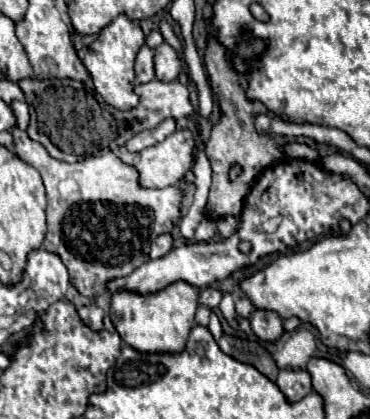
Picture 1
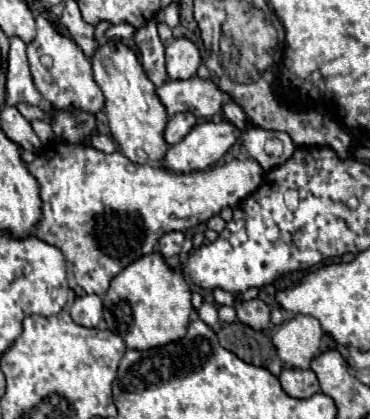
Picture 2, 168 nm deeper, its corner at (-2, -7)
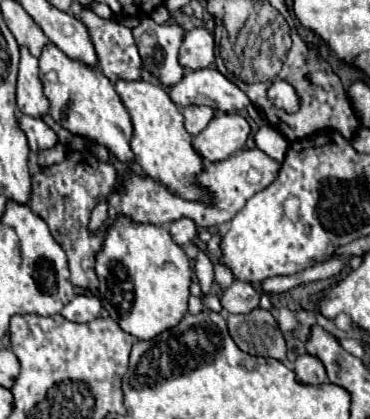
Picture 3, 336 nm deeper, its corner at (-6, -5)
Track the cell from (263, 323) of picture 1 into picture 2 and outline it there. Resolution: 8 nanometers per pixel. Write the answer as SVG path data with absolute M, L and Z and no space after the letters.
M235 299L233 303L235 311L237 311L237 319L253 329L261 329L265 331L269 327L269 307L261 301L261 299Z

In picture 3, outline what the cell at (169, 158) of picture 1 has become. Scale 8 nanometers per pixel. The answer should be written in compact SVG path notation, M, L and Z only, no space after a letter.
M237 113L215 115L209 125L193 137L195 151L209 163L223 161L243 149L249 137L249 123Z

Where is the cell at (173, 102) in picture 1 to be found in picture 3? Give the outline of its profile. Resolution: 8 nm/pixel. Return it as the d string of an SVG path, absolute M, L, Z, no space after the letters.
M199 69L187 73L169 89L169 97L177 107L207 105L221 113L237 113L251 103L247 95L217 69Z

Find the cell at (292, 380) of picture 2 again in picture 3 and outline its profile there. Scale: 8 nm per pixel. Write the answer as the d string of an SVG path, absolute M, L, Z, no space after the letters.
M309 353L297 357L297 361L293 363L293 371L295 371L295 377L299 383L305 383L305 385L327 383L323 363L317 357L311 357Z

